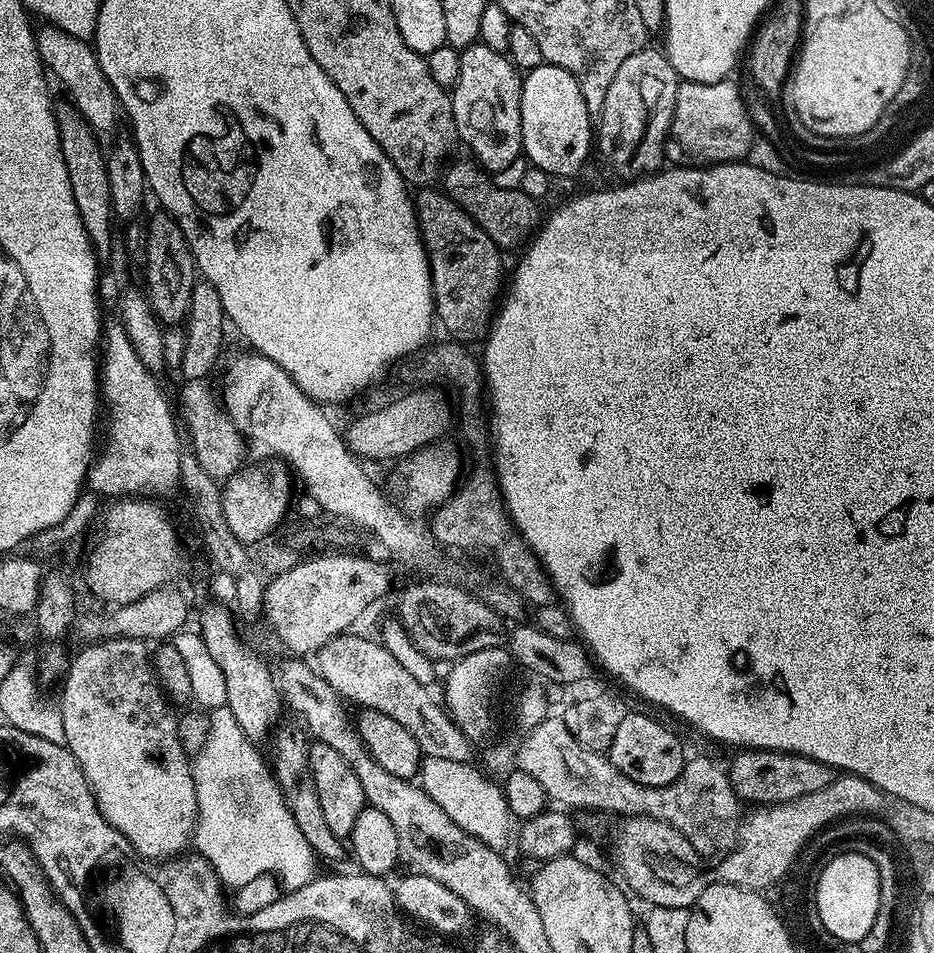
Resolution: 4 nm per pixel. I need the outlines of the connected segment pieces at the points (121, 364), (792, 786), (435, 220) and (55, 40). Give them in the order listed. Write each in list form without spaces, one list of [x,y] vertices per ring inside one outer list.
[[[114,318],[108,324],[105,323],[102,328],[102,404],[108,408],[108,441],[99,449],[98,455],[95,457],[94,463],[88,469],[88,478],[86,481],[87,487],[93,488],[100,496],[112,496],[108,498],[165,498],[172,491],[181,487],[179,474],[179,460],[182,453],[180,447],[180,432],[176,429],[176,416],[172,413],[172,408],[168,405],[168,396],[160,389],[157,373],[151,372],[139,358],[138,353],[134,350],[134,343],[130,340],[130,335],[124,329],[124,324],[120,318]]]
[[[746,748],[735,753],[732,765],[727,765],[728,781],[732,789],[740,797],[741,801],[752,803],[752,806],[767,806],[769,804],[789,804],[806,794],[814,794],[816,790],[822,790],[824,786],[830,786],[834,779],[834,770],[828,765],[818,762],[814,758],[806,758],[802,754],[793,752],[775,752],[774,750],[762,750],[761,748]]]
[[[432,186],[415,193],[416,221],[428,255],[432,275],[432,300],[436,303],[435,319],[453,336],[453,341],[483,341],[494,319],[494,309],[502,296],[500,256],[502,249],[452,201],[443,190]]]
[[[47,22],[41,23],[35,29],[35,34],[36,49],[45,69],[64,83],[65,90],[76,99],[76,110],[83,114],[84,120],[91,125],[93,131],[97,135],[106,136],[115,128],[118,118],[120,119],[120,99],[110,86],[106,74],[102,74],[102,66],[98,62],[93,45],[87,40],[74,38],[66,34],[66,30]]]

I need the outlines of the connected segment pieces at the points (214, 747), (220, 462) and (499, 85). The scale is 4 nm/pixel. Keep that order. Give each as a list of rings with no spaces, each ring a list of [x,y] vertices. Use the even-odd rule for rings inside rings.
[[[225,706],[215,709],[211,716],[208,741],[200,757],[197,760],[195,757],[192,764],[198,802],[194,848],[215,870],[221,885],[235,890],[246,886],[250,878],[256,878],[263,872],[270,873],[270,860],[274,852],[271,847],[268,849],[267,840],[274,839],[276,832],[268,828],[264,816],[273,812],[288,822],[292,815],[271,767],[265,757],[264,760],[260,757],[256,749],[259,747],[240,729],[232,711]]]
[[[209,379],[187,381],[182,392],[182,408],[192,440],[190,446],[192,453],[209,476],[218,482],[223,482],[245,465],[244,458],[248,444],[244,434],[229,421],[217,395],[215,398],[210,383]]]
[[[479,42],[460,52],[460,67],[455,85],[450,89],[456,135],[459,143],[469,148],[479,167],[495,174],[502,166],[510,166],[510,162],[521,159],[524,143],[522,142],[522,114],[520,113],[521,73],[507,55],[498,50],[490,50],[490,46]]]

